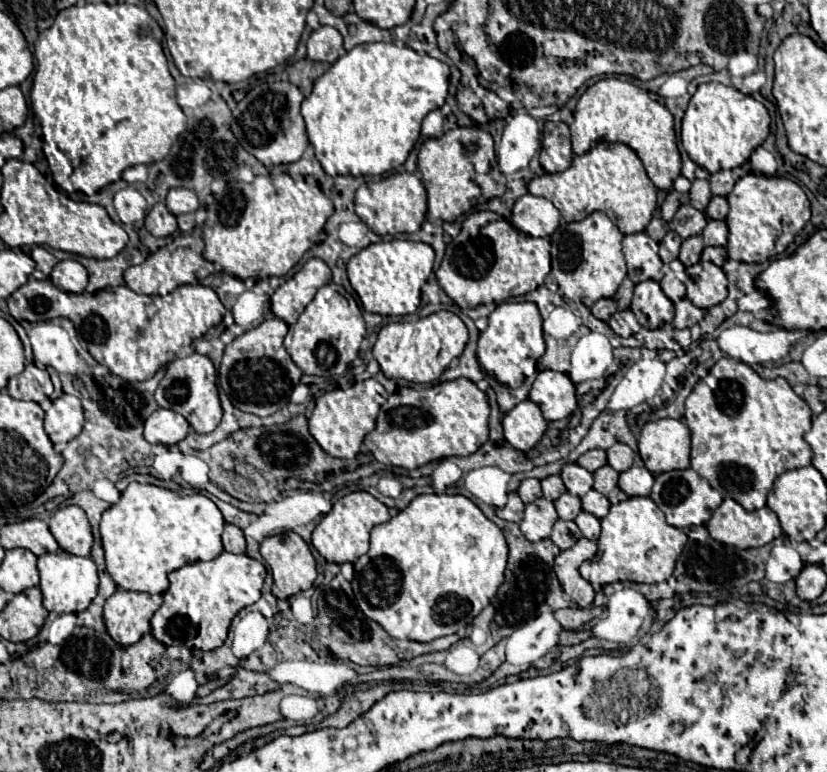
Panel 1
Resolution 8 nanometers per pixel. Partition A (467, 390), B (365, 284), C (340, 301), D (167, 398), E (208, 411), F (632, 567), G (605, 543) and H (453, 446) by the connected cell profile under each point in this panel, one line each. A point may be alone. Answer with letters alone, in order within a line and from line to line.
A H
B
C
D E
F G

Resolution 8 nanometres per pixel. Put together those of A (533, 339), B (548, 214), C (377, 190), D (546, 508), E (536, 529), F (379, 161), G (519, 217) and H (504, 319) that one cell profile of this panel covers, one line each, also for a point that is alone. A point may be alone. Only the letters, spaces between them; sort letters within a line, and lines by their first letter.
A H
B G
C
D E
F

